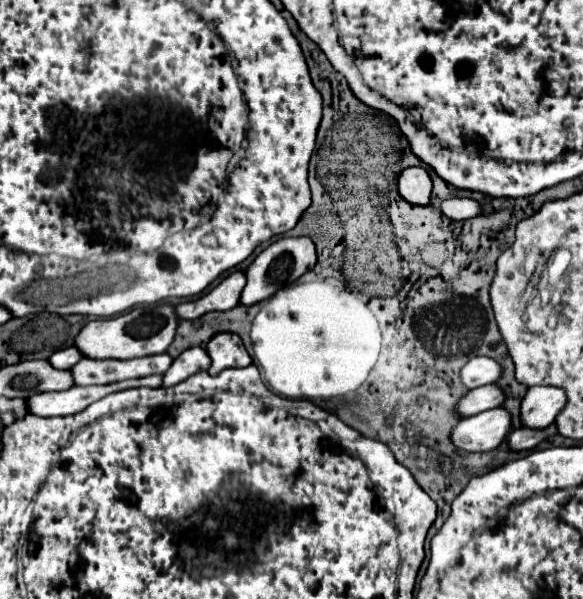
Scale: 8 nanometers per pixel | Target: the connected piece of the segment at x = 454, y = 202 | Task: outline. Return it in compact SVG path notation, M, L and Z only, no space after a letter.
M446 199L440 203L440 211L452 221L464 221L480 215L480 205L474 199Z

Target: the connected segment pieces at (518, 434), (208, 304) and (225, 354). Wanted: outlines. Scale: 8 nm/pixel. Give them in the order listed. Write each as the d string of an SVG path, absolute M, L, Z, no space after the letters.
M550 425L544 431L532 431L532 429L516 429L508 435L508 447L512 451L526 451L526 449L534 449L542 439L550 437L556 433L556 425Z
M236 271L226 279L222 279L210 293L176 305L176 317L182 321L182 319L198 319L200 315L206 315L210 311L228 311L238 305L244 285L246 285L244 273Z
M220 333L210 339L206 351L212 359L208 373L216 375L226 367L248 367L252 363L242 339L236 333Z

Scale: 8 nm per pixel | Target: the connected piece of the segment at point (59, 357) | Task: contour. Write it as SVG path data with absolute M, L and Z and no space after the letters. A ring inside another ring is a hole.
M68 347L68 349L56 351L56 353L48 359L48 363L52 363L52 367L58 367L58 369L68 369L68 367L76 365L80 359L82 359L80 351L78 351L76 347Z

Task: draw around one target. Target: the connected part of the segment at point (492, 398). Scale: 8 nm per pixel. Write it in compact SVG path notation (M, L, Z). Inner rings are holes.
M484 385L468 391L460 403L456 403L458 417L472 417L476 413L500 407L504 403L504 393L496 385Z

